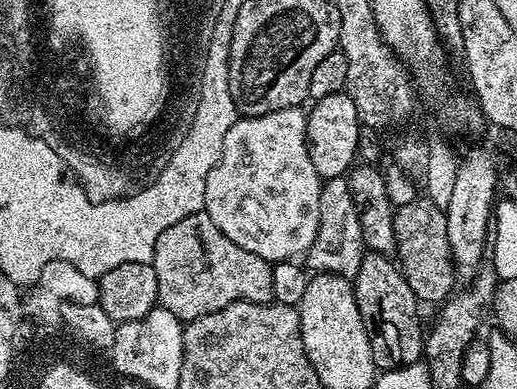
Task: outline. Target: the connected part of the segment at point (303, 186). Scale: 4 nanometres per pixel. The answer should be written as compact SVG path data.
M302 108L282 109L256 117L240 116L225 131L225 143L217 164L205 183L205 212L237 247L270 261L289 261L306 254L319 230L323 181L307 150L307 113Z

